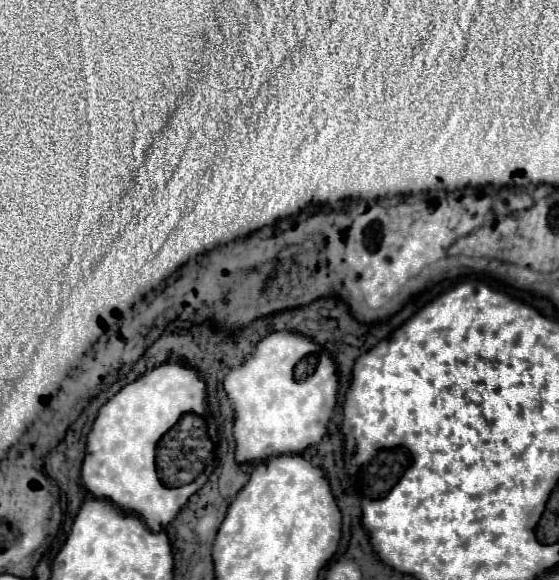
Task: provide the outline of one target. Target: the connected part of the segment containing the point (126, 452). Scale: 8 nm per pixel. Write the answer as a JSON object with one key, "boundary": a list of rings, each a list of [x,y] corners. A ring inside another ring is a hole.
{"boundary":[[[164,362],[138,380],[126,384],[98,412],[88,434],[82,482],[90,494],[108,498],[124,510],[140,514],[150,530],[166,528],[188,498],[206,482],[206,476],[172,490],[162,484],[156,470],[156,444],[176,424],[176,436],[208,436],[204,418],[208,390],[200,372],[182,362]]]}

